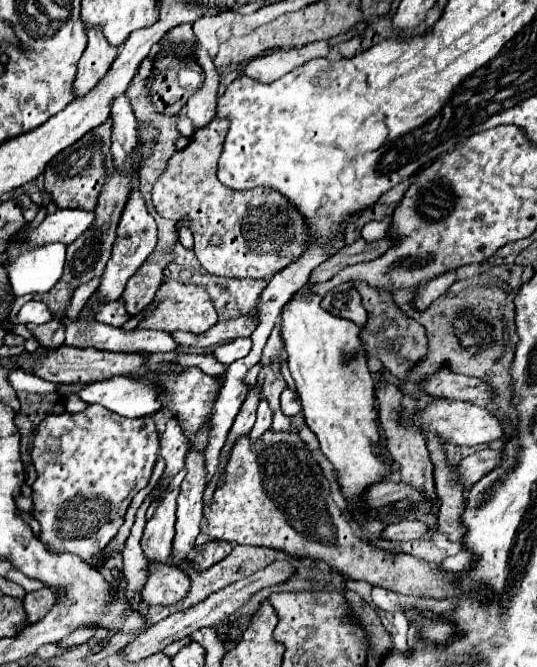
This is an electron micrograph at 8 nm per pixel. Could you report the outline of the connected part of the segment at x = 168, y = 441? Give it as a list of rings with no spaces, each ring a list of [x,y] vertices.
[[[176,418],[166,422],[166,430],[160,434],[160,456],[166,460],[166,470],[162,478],[172,478],[184,468],[184,458],[188,452],[188,436],[180,428]]]

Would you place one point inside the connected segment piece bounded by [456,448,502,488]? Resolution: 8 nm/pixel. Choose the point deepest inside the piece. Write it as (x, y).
(474, 467)

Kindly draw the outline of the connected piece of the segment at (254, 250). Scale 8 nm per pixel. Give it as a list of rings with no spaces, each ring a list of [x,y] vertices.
[[[214,118],[196,130],[190,144],[174,152],[166,170],[154,182],[152,204],[170,220],[186,220],[194,236],[194,254],[200,266],[214,276],[268,278],[302,256],[308,246],[308,224],[296,206],[276,190],[258,186],[246,192],[224,188],[216,180],[216,164],[228,132],[228,118]]]

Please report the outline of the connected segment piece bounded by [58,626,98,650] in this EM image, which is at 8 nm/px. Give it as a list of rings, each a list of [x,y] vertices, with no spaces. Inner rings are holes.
[[[82,626],[82,628],[78,628],[78,630],[74,630],[74,632],[70,632],[64,640],[60,640],[58,642],[58,648],[72,648],[72,646],[80,646],[80,644],[84,644],[84,642],[88,642],[90,638],[94,638],[94,634],[96,634],[96,626]]]

